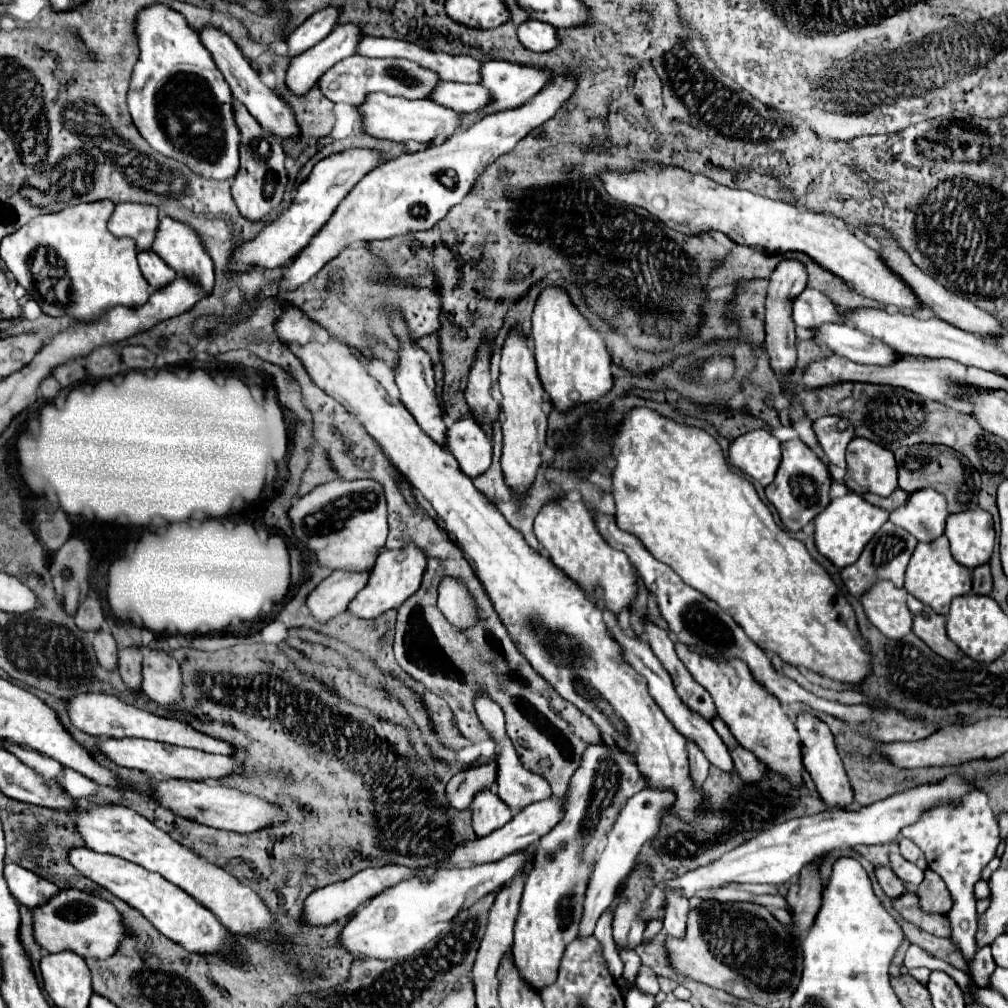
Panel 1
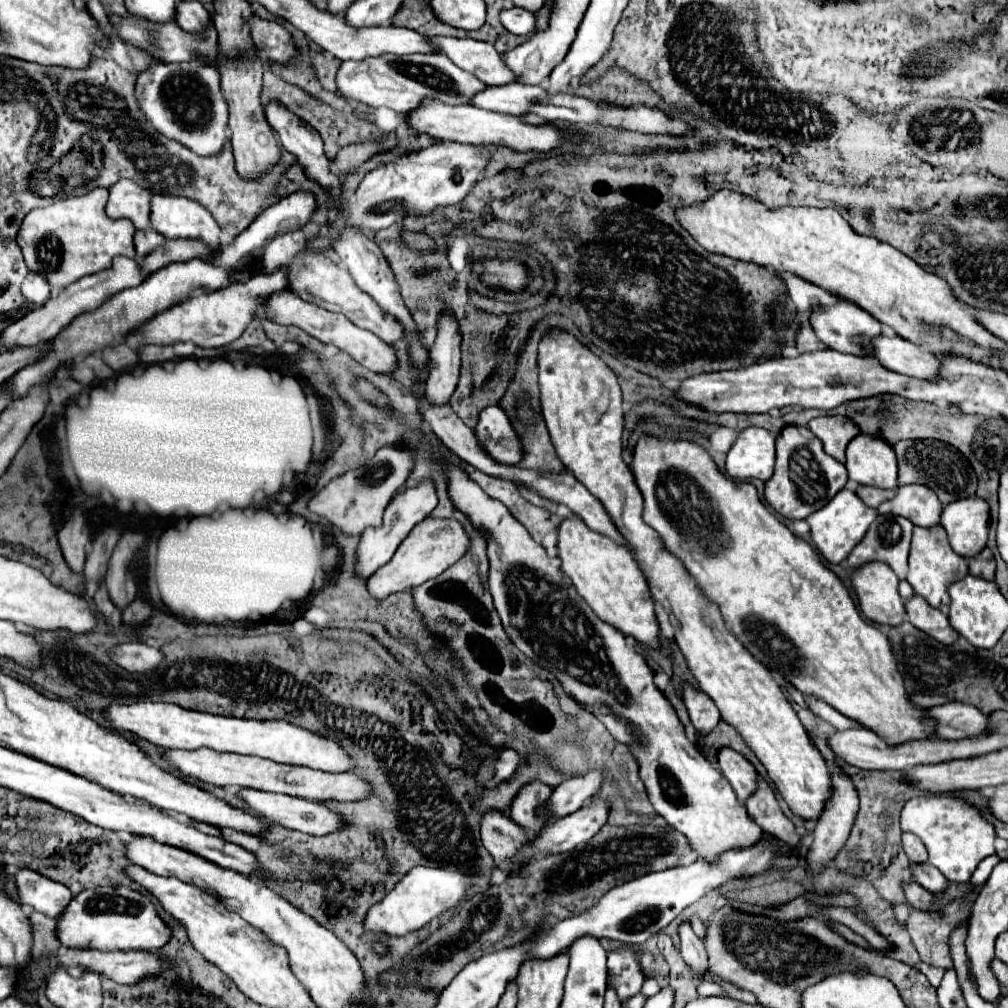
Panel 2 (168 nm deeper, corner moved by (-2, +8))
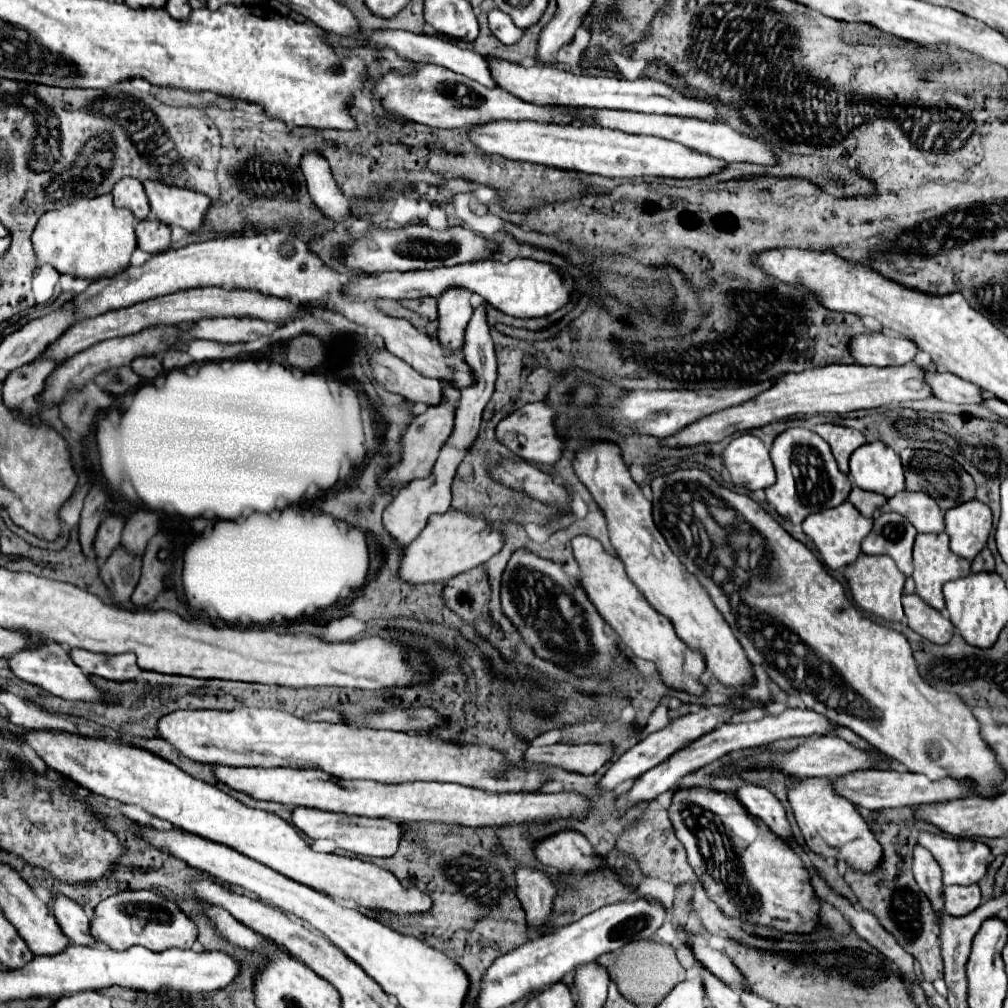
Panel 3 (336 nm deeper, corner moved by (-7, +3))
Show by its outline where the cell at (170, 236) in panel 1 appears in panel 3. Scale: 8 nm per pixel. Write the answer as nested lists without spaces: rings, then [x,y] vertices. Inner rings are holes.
[[[145,181],[143,185],[151,211],[165,225],[177,225],[187,233],[197,233],[203,227],[205,215],[213,203],[207,195],[157,181]]]

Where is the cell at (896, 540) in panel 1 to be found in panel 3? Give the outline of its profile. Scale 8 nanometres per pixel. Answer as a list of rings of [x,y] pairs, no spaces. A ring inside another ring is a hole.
[[[883,513],[875,519],[871,533],[863,539],[863,553],[867,555],[889,555],[905,577],[911,577],[911,549],[915,541],[915,527],[897,513]]]

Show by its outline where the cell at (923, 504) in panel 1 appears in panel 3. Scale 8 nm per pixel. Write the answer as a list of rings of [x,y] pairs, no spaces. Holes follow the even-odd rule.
[[[907,489],[899,491],[897,495],[893,495],[891,499],[887,499],[885,507],[881,507],[875,517],[895,511],[899,515],[903,515],[905,519],[911,521],[911,525],[919,531],[919,533],[941,533],[945,529],[943,523],[943,513],[939,511],[937,503],[933,503],[933,499],[929,499],[929,495],[925,493],[911,493]]]

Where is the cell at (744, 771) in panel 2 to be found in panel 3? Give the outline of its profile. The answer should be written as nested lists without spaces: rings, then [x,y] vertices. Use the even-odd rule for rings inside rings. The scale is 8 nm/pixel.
[[[743,783],[735,795],[743,803],[743,807],[751,815],[765,821],[775,835],[779,835],[783,839],[787,839],[791,835],[791,827],[787,823],[785,809],[781,807],[779,799],[769,789],[755,785],[755,783]]]

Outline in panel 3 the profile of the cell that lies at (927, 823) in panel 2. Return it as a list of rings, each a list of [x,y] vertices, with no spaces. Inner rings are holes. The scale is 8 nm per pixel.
[[[919,833],[919,845],[929,849],[943,871],[943,885],[979,883],[989,869],[991,849],[973,839],[953,839],[945,833]]]

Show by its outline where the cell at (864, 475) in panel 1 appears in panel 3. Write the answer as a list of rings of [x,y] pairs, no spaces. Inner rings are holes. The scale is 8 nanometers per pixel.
[[[881,441],[865,443],[853,451],[849,477],[857,487],[885,497],[893,497],[897,491],[905,489],[901,459]]]

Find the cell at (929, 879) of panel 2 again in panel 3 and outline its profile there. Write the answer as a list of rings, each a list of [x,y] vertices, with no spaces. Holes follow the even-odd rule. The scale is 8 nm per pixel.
[[[949,885],[943,889],[943,911],[949,915],[967,915],[981,903],[981,893],[977,885],[960,886]]]

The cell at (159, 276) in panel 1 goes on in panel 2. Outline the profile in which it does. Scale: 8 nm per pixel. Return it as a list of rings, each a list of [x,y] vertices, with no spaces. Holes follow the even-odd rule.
[[[144,228],[144,230],[136,230],[134,234],[134,248],[136,248],[136,256],[138,258],[144,258],[144,254],[152,252],[156,246],[164,244],[164,236],[158,234],[156,230],[152,228]]]

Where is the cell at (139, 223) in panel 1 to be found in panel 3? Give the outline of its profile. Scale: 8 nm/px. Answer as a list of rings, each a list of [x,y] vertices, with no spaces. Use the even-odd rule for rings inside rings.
[[[125,177],[113,187],[111,195],[115,199],[115,207],[129,209],[139,221],[147,219],[151,215],[149,201],[145,195],[145,187],[141,181],[137,181],[133,177]]]

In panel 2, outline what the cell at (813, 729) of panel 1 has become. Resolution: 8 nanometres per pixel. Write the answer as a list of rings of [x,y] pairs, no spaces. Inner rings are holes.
[[[828,760],[834,764],[834,776],[832,776],[832,786],[834,786],[834,792],[832,792],[832,798],[828,800],[826,808],[824,808],[824,814],[818,818],[816,822],[816,828],[812,832],[812,846],[808,850],[808,856],[806,856],[806,866],[808,866],[808,872],[816,872],[816,870],[822,870],[826,868],[826,864],[832,862],[832,858],[836,856],[836,852],[844,846],[848,834],[850,834],[850,828],[852,828],[852,822],[854,822],[854,816],[856,816],[856,810],[858,810],[858,794],[852,786],[852,780],[838,768],[836,760]]]

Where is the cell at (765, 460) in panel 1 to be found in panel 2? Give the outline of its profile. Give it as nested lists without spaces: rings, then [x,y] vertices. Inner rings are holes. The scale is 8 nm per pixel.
[[[744,428],[726,456],[730,478],[768,480],[774,472],[774,436],[764,428]]]

